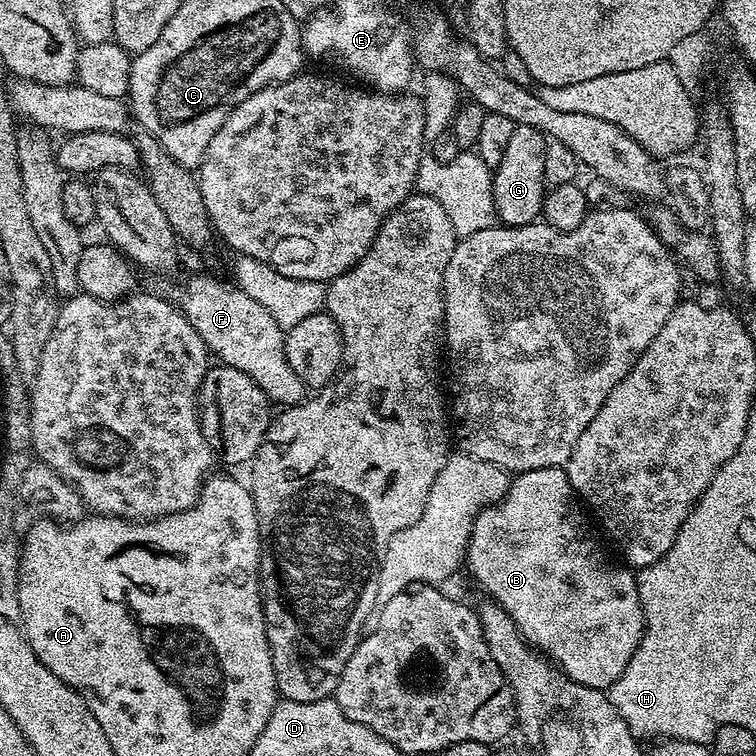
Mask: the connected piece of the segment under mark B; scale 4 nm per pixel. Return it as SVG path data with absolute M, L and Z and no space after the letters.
M563 467L521 472L509 483L508 493L497 504L483 508L476 516L472 533L468 536L466 568L472 571L473 578L488 591L487 595L500 604L502 610L506 610L506 614L510 614L510 618L516 624L516 629L523 634L525 642L547 657L555 667L567 674L574 682L587 688L607 690L611 688L614 682L618 682L618 678L622 674L622 670L626 670L634 650L638 650L640 640L644 636L644 611L642 610L642 602L638 598L636 572L623 563L617 562L615 564L604 553L604 548L600 545L599 538L592 533L588 520L590 521L589 513L582 507L576 491L572 488L567 471Z

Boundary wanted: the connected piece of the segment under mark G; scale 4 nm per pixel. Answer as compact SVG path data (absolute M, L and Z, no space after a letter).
M517 124L514 135L502 154L502 162L492 173L496 218L501 225L509 228L526 226L541 215L546 191L542 166L546 163L547 145L548 140L543 132L534 130L534 126Z

